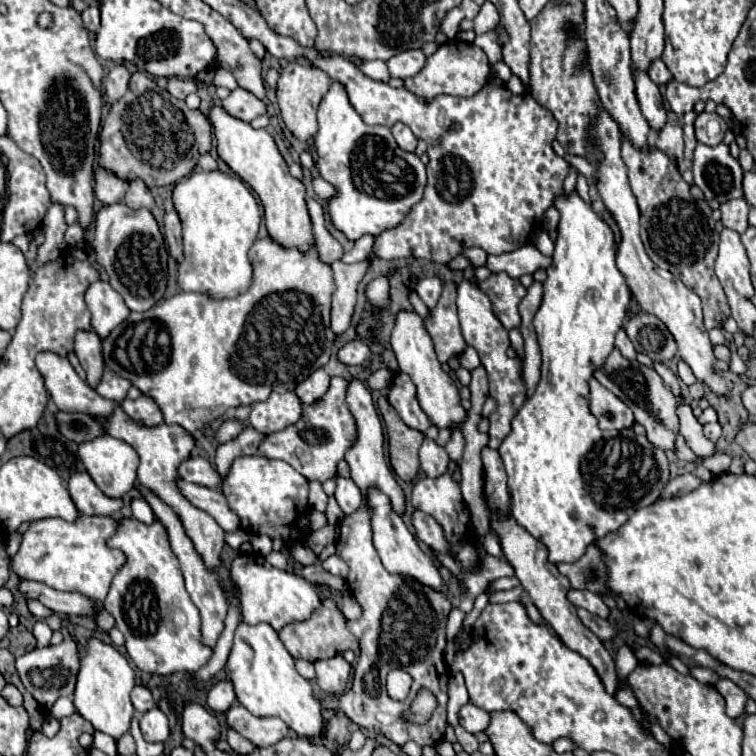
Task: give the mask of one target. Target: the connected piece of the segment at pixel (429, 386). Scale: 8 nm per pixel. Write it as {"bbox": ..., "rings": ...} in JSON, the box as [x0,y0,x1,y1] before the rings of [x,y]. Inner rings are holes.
{"bbox":[391,309,467,427],"rings":[[[401,309],[395,319],[395,327],[391,333],[391,349],[397,357],[399,369],[411,377],[411,381],[417,387],[417,399],[421,409],[427,413],[433,425],[437,427],[461,427],[467,413],[459,405],[459,393],[455,387],[455,381],[441,369],[441,363],[437,361],[437,355],[433,353],[433,343],[429,333],[425,333],[425,323],[415,311]]]}

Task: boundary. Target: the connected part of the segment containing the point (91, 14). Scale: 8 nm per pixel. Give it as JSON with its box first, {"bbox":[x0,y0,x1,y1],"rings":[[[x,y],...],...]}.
{"bbox":[81,6,100,33],"rings":[[[90,6],[81,13],[83,17],[83,23],[85,23],[85,29],[95,33],[100,27],[100,10],[97,6]]]}

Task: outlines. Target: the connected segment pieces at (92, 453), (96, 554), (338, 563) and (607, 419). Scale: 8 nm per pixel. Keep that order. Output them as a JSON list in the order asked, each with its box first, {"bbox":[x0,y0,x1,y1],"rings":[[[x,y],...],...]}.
[{"bbox":[79,435,137,499],"rings":[[[103,435],[93,439],[91,443],[83,443],[79,445],[79,457],[87,469],[87,473],[91,475],[91,479],[95,481],[95,485],[113,499],[121,499],[125,493],[129,493],[137,481],[137,453],[123,441],[111,437],[111,435]]]},{"bbox":[11,515,125,631],"rings":[[[81,515],[75,523],[63,519],[39,519],[23,533],[21,547],[11,559],[11,569],[21,579],[41,581],[57,591],[73,591],[91,599],[97,607],[93,621],[101,631],[111,631],[115,621],[105,613],[103,601],[109,591],[113,575],[125,563],[125,555],[119,549],[109,549],[105,541],[115,533],[117,519],[113,517],[87,517]]]},{"bbox":[323,555,347,577],"rings":[[[331,555],[329,559],[323,561],[323,569],[329,571],[331,575],[339,575],[339,577],[347,577],[347,565],[343,563],[343,559],[339,559],[337,555]]]},{"bbox":[589,379,635,429],"rings":[[[597,379],[589,381],[591,413],[597,417],[601,429],[631,429],[635,419],[633,411],[611,391],[607,391]]]}]

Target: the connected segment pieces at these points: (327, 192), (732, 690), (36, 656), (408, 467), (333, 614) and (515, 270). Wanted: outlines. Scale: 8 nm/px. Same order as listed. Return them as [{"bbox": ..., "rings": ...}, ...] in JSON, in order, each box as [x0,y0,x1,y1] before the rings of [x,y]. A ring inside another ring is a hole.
[{"bbox":[306,177,335,203],"rings":[[[315,177],[315,179],[313,179],[313,190],[312,188],[309,188],[309,187],[306,190],[307,190],[308,196],[313,198],[314,198],[313,191],[315,191],[321,203],[327,203],[327,199],[329,199],[331,195],[335,195],[335,189],[333,189],[333,185],[329,185],[327,181],[323,181],[321,177]]]},{"bbox":[715,679,747,719],"rings":[[[719,679],[715,683],[715,689],[725,697],[727,715],[731,715],[735,719],[735,717],[739,717],[739,715],[745,713],[747,695],[745,695],[745,691],[739,685],[735,685],[731,679]]]},{"bbox":[17,637,79,709],"rings":[[[65,637],[65,641],[59,645],[33,649],[17,659],[17,673],[19,673],[25,689],[39,701],[39,705],[45,709],[51,709],[59,697],[63,697],[63,695],[71,697],[75,691],[75,681],[77,681],[77,673],[79,673],[77,643],[71,637]]]},{"bbox":[377,397,425,481],"rings":[[[381,397],[377,403],[387,435],[389,435],[389,457],[391,457],[391,467],[401,477],[403,481],[411,481],[417,471],[419,471],[419,447],[425,439],[425,435],[417,429],[409,429],[401,417],[397,417],[397,411],[389,405],[387,397]]]},{"bbox":[279,599,359,661],"rings":[[[323,599],[321,605],[313,611],[313,615],[307,621],[297,621],[297,623],[289,623],[285,625],[285,629],[279,631],[279,639],[283,641],[283,645],[287,647],[287,651],[297,659],[307,659],[307,661],[317,661],[317,659],[329,659],[335,657],[337,653],[351,649],[351,651],[359,651],[359,641],[357,637],[353,637],[347,627],[345,627],[345,617],[341,613],[341,609],[335,605],[333,599]]]},{"bbox":[485,245,551,279],"rings":[[[523,245],[513,253],[489,255],[485,267],[491,273],[507,273],[509,277],[519,279],[521,275],[533,275],[537,269],[547,269],[551,257],[543,255],[535,245]]]}]

